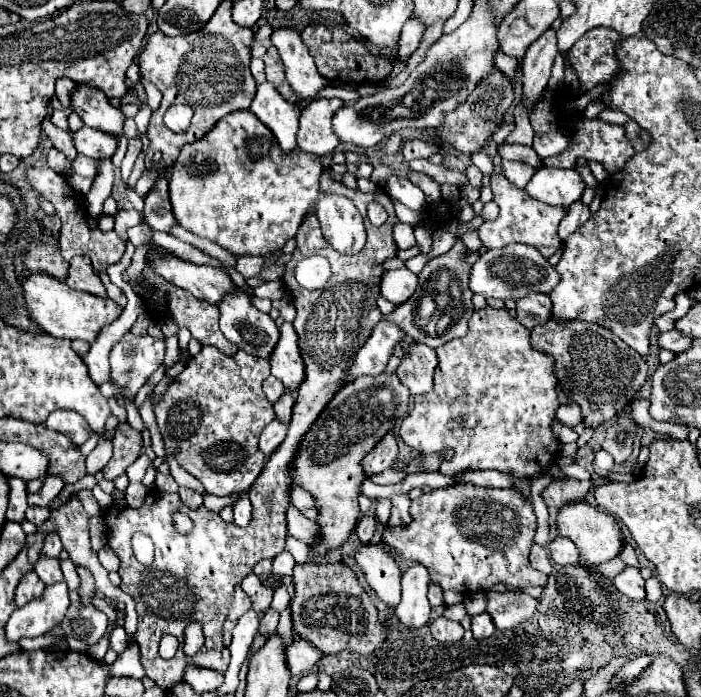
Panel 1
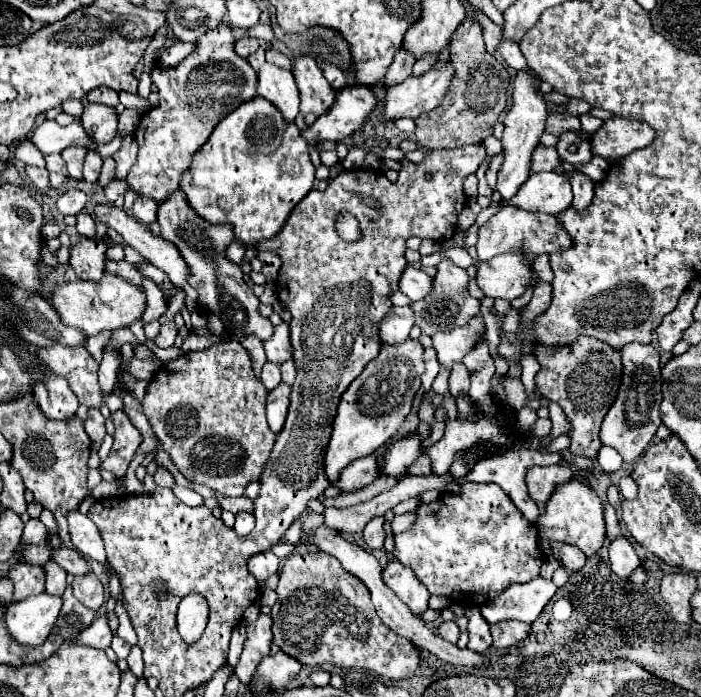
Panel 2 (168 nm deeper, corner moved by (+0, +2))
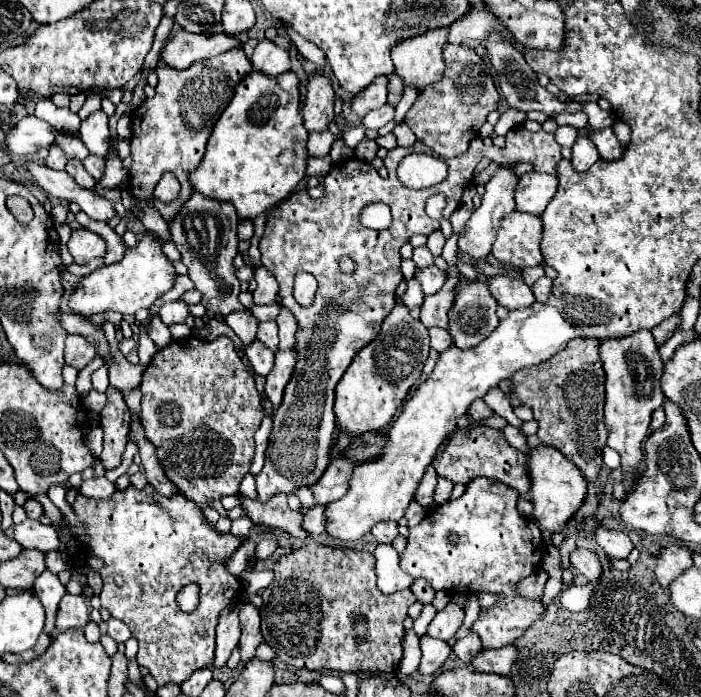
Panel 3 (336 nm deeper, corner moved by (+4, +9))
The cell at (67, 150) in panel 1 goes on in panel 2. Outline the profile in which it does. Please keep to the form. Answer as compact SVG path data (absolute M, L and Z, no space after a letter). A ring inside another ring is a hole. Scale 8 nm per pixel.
M65 148L61 152L63 160L67 162L67 170L69 170L69 176L73 180L81 180L81 166L83 166L83 156L85 156L85 148Z

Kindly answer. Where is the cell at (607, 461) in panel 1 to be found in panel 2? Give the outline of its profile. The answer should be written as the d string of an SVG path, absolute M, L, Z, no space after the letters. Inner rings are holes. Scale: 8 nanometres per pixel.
M601 446L599 454L597 454L597 464L599 464L605 472L617 472L617 470L621 468L623 460L621 460L621 456L617 454L613 448Z

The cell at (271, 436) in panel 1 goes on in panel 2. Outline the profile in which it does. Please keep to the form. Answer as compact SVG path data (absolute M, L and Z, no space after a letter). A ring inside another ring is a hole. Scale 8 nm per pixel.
M279 384L275 390L269 392L267 396L267 422L269 422L269 428L279 434L285 420L287 420L287 410L289 410L289 392L291 388L289 386L283 386Z

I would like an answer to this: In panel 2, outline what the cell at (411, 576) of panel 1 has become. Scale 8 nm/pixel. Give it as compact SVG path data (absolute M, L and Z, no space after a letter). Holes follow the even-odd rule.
M391 560L387 564L387 568L383 570L383 580L385 584L409 606L411 612L421 614L425 612L429 606L429 590L425 588L425 584L421 584L415 576L415 572L403 564L399 564L397 560Z

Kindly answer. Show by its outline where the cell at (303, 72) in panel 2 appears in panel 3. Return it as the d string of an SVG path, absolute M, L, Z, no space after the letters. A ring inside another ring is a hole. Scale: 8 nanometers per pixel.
M311 75L303 105L303 123L309 133L329 131L329 123L333 121L333 101L331 81L325 75Z

